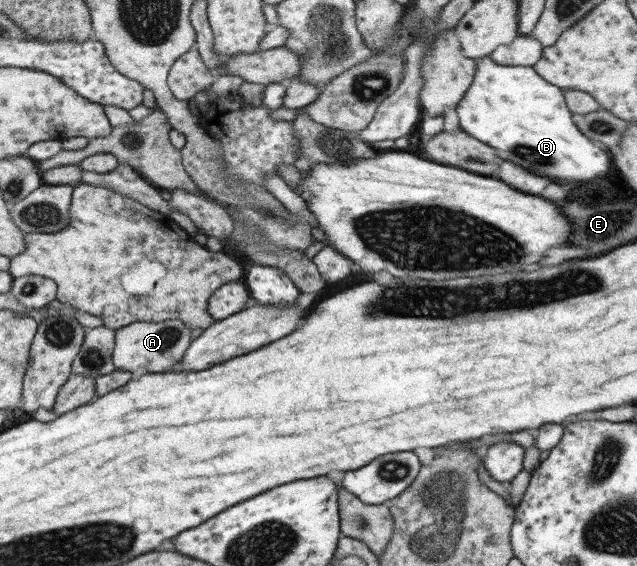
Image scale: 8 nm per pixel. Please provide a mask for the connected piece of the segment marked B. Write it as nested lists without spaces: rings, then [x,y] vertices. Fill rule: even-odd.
[[[489,57],[476,60],[475,73],[467,92],[456,103],[459,128],[476,141],[484,142],[490,148],[502,150],[512,162],[528,168],[536,176],[548,176],[564,182],[590,182],[598,174],[608,172],[611,151],[586,139],[571,119],[566,108],[563,89],[546,82],[531,66],[502,66]]]

